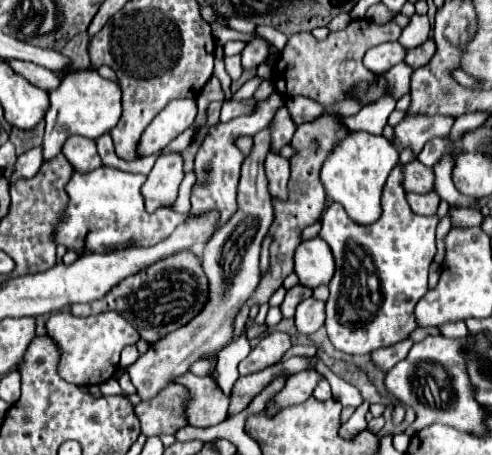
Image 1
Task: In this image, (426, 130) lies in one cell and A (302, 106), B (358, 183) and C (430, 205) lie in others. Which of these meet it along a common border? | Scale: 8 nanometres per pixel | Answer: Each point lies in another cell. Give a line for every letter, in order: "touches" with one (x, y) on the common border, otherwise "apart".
A: apart
B: touches (394, 146)
C: apart

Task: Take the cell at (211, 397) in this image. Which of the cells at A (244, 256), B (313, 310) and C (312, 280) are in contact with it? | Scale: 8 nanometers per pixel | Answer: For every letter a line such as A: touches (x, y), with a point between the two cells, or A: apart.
A: touches (181, 376)
B: apart
C: apart

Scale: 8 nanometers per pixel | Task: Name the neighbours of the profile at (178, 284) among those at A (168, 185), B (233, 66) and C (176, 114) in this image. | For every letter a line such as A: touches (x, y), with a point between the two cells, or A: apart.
A: apart
B: apart
C: apart

